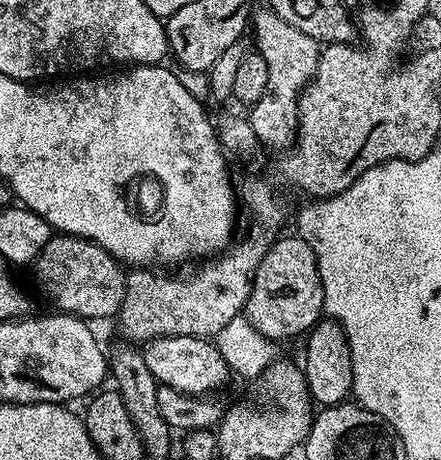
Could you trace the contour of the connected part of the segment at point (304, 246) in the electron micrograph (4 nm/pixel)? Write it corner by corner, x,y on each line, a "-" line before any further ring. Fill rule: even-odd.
299,234
281,235
272,243
252,279
250,298
246,302
243,315
248,317
254,330
258,330
266,339
273,342
288,340
291,336
303,337
320,323
325,315
322,278
314,250
310,250
310,246

